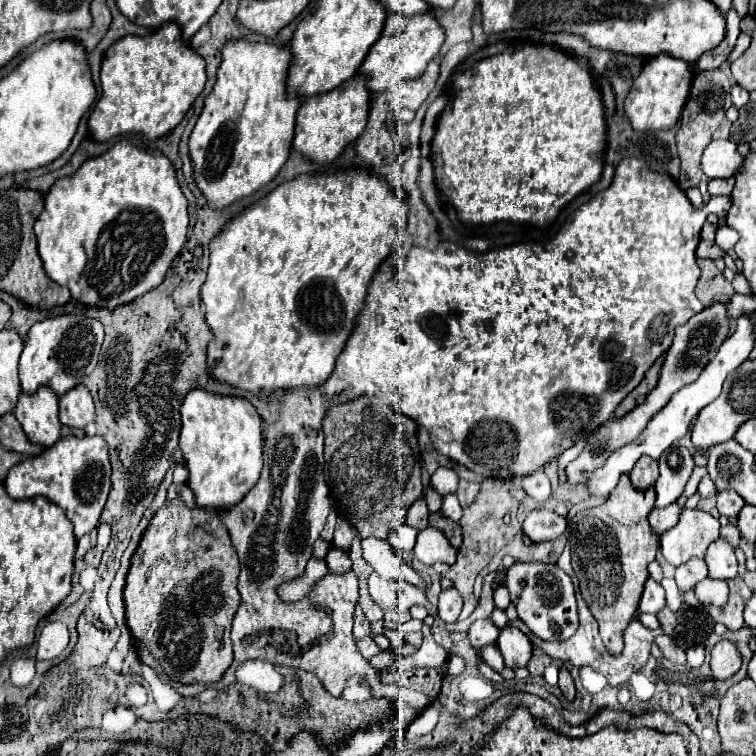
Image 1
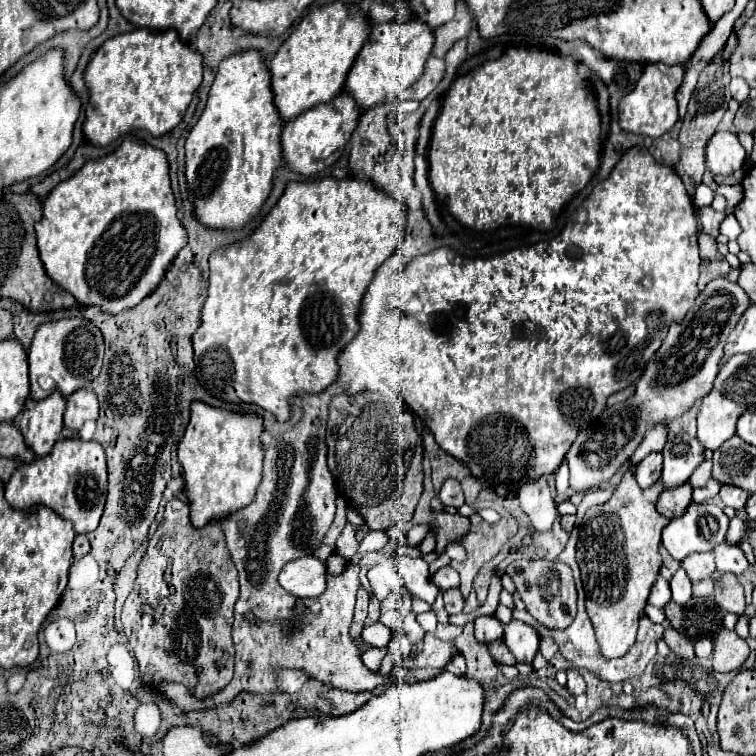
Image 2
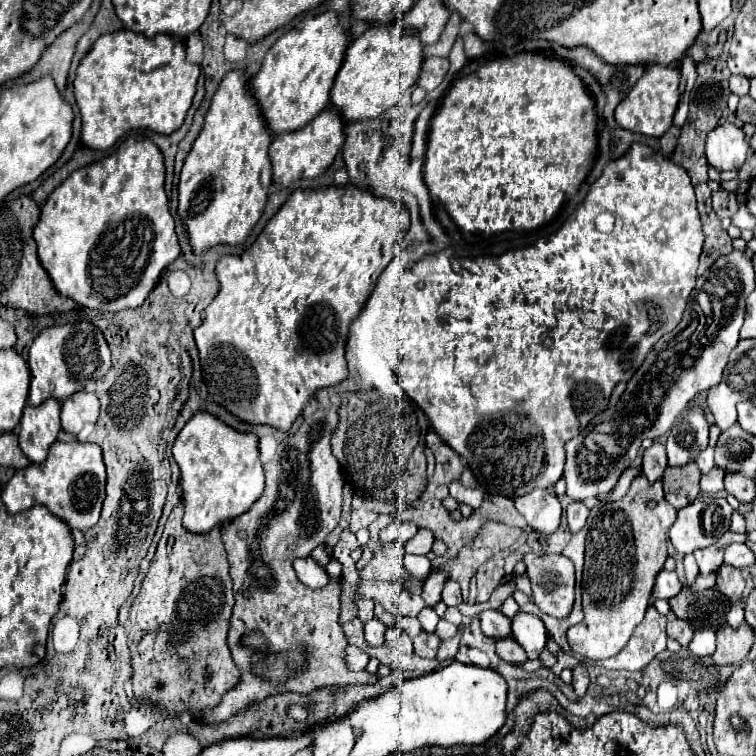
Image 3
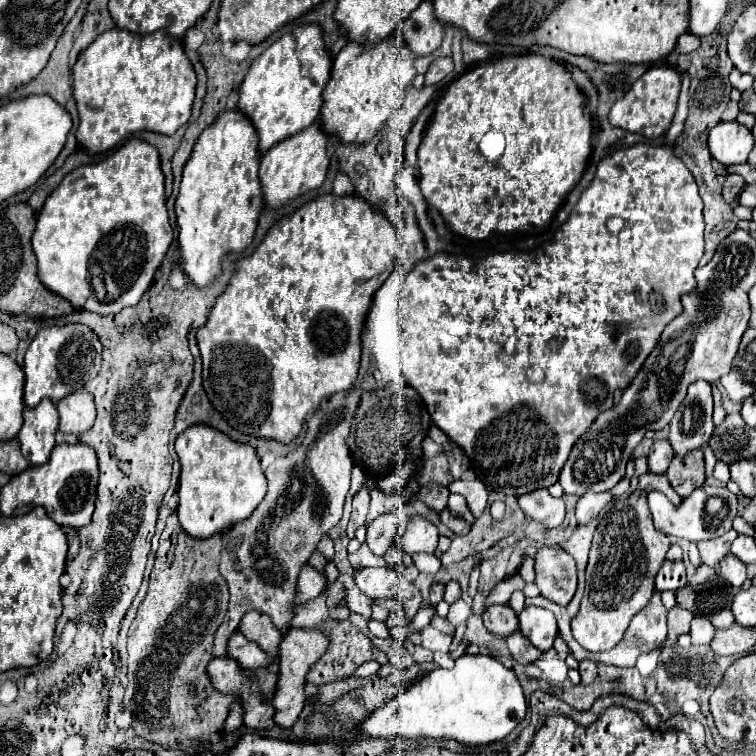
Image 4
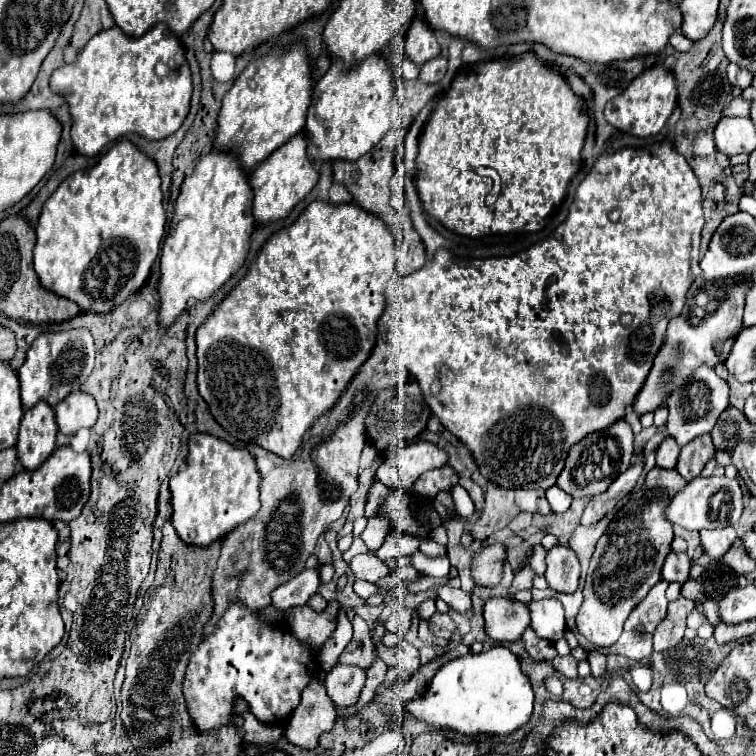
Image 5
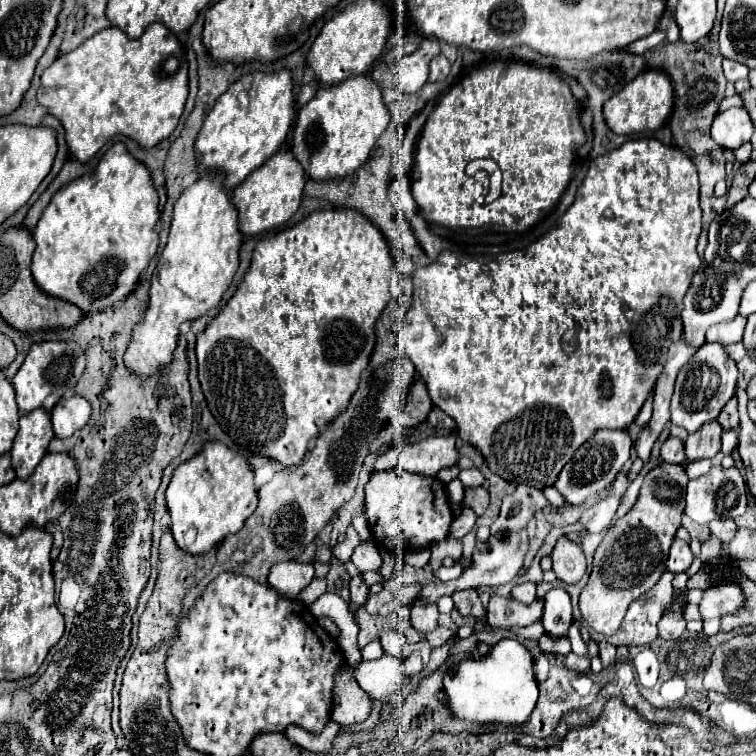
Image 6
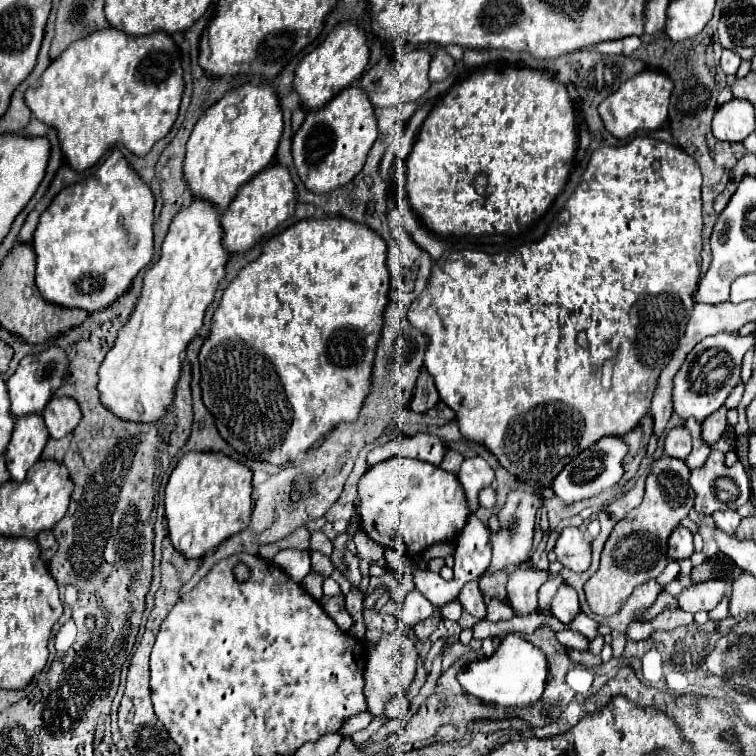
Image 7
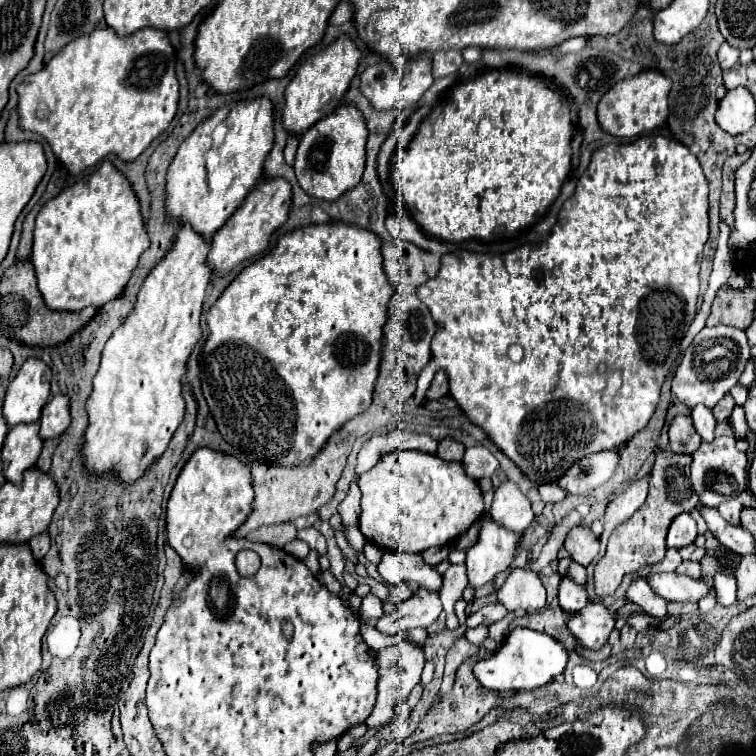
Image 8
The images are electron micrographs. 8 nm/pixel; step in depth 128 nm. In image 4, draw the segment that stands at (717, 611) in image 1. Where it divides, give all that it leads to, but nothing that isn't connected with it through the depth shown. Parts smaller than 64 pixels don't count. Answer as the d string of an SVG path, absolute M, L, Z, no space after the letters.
M728 554L720 562L720 574L734 588L740 588L746 582L746 566L738 558L734 558L734 554Z

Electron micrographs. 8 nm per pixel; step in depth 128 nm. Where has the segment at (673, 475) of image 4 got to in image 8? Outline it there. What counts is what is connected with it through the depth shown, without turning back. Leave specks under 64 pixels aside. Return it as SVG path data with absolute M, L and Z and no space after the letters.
M728 394L726 398L722 398L716 406L714 406L714 418L716 418L716 422L720 424L720 422L724 422L724 420L728 420L730 418L730 412L732 412L732 408L734 408L734 400L732 400L732 396Z

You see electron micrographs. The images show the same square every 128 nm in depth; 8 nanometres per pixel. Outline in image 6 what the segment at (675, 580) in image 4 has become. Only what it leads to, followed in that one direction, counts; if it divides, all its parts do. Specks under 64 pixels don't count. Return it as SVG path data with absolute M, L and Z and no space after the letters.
M674 538L672 542L672 548L670 548L670 556L668 556L668 562L666 562L666 568L668 572L672 574L678 574L678 572L686 572L692 564L692 552L688 548L688 544L684 540L678 540Z

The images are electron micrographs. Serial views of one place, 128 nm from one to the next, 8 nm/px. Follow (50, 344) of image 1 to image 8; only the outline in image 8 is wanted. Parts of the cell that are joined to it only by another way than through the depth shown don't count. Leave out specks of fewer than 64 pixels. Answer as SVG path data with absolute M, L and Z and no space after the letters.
M28 358L16 378L8 384L4 400L4 418L8 426L22 422L36 422L42 406L50 396L50 368L38 360Z

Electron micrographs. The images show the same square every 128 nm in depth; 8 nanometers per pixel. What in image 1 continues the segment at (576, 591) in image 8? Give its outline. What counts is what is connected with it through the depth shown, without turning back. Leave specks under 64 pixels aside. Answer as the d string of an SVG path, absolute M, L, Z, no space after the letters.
M506 626L500 636L498 636L498 648L504 656L504 662L508 668L518 668L518 666L526 666L530 656L532 656L532 644L526 638L526 634L522 634L518 628Z

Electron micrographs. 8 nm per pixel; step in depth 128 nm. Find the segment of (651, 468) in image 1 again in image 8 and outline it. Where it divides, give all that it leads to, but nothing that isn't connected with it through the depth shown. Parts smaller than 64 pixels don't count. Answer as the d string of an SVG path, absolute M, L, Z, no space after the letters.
M676 416L672 420L672 424L670 424L668 436L670 436L668 448L672 452L694 454L698 450L698 446L700 446L700 436L696 434L690 416Z

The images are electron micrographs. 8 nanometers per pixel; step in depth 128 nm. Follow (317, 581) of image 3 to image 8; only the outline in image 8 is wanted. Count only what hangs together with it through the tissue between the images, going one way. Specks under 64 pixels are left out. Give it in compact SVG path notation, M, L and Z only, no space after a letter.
M292 540L292 542L288 542L282 550L284 550L284 552L288 552L288 554L292 554L296 560L302 560L302 558L304 558L304 556L308 556L308 552L310 552L308 544L306 544L306 542L302 542L302 540Z

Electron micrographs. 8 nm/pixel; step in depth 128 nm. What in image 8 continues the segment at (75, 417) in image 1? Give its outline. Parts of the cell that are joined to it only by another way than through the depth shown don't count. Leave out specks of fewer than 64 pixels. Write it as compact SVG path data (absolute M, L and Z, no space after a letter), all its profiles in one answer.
M54 396L48 400L48 404L42 408L40 416L40 436L46 438L60 438L64 430L68 430L70 422L70 410L68 410L68 396Z

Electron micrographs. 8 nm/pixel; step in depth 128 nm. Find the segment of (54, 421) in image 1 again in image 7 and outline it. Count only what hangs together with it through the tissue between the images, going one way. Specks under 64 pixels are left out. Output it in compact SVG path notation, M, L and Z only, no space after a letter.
M30 414L28 418L16 420L8 454L6 454L8 470L14 476L12 480L22 482L26 478L28 470L38 462L48 440L50 434L40 414Z

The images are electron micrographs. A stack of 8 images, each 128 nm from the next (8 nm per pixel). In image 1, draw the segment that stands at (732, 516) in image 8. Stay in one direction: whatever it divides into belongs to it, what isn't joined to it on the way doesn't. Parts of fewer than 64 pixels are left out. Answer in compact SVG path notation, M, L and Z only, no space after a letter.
M692 558L688 562L684 562L682 566L676 568L676 574L674 574L674 580L680 588L680 592L688 592L692 590L692 586L700 580L704 580L708 576L708 568L704 564L702 558Z

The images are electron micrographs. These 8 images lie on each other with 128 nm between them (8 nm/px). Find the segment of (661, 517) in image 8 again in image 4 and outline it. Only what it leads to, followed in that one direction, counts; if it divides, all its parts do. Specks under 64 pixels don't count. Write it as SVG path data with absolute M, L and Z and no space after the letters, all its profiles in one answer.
M646 472L638 478L638 488L628 498L608 504L608 510L600 516L596 526L590 546L590 560L586 566L582 606L572 618L572 636L588 652L612 650L624 636L630 620L644 610L654 594L654 578L666 558L670 540L652 524L646 502L646 494L650 490L660 490L674 506L682 502L680 496L670 488L666 476Z

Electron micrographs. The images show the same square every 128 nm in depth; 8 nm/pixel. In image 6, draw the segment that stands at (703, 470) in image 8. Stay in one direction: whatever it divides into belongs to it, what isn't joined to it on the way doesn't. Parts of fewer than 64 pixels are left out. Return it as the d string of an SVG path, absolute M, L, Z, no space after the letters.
M714 466L706 476L688 482L686 488L686 508L684 514L698 524L708 524L716 518L738 518L746 512L746 482L738 468L718 468Z

